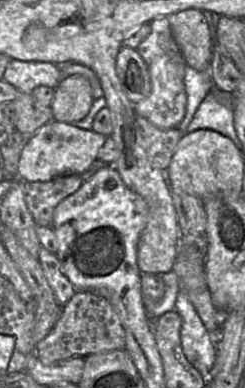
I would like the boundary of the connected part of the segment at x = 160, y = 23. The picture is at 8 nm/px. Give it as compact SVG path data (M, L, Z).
M168 17L155 18L150 22L150 26L150 34L140 42L136 50L148 66L151 92L148 97L134 105L134 110L136 115L146 118L160 129L174 129L178 127L186 111L186 63L174 40Z

